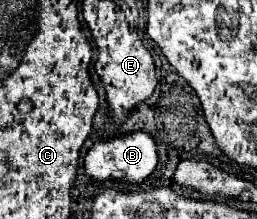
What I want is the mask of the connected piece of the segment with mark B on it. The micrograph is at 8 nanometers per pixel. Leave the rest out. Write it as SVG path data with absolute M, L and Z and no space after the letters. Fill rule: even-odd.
M138 130L138 132L128 132L128 134L120 134L112 140L100 140L96 142L88 154L86 154L86 160L84 160L84 168L86 168L86 174L96 178L96 180L108 180L108 178L122 178L122 180L128 180L128 182L142 182L144 178L148 178L154 168L158 164L158 152L156 152L156 142L154 138L144 132L144 130Z

